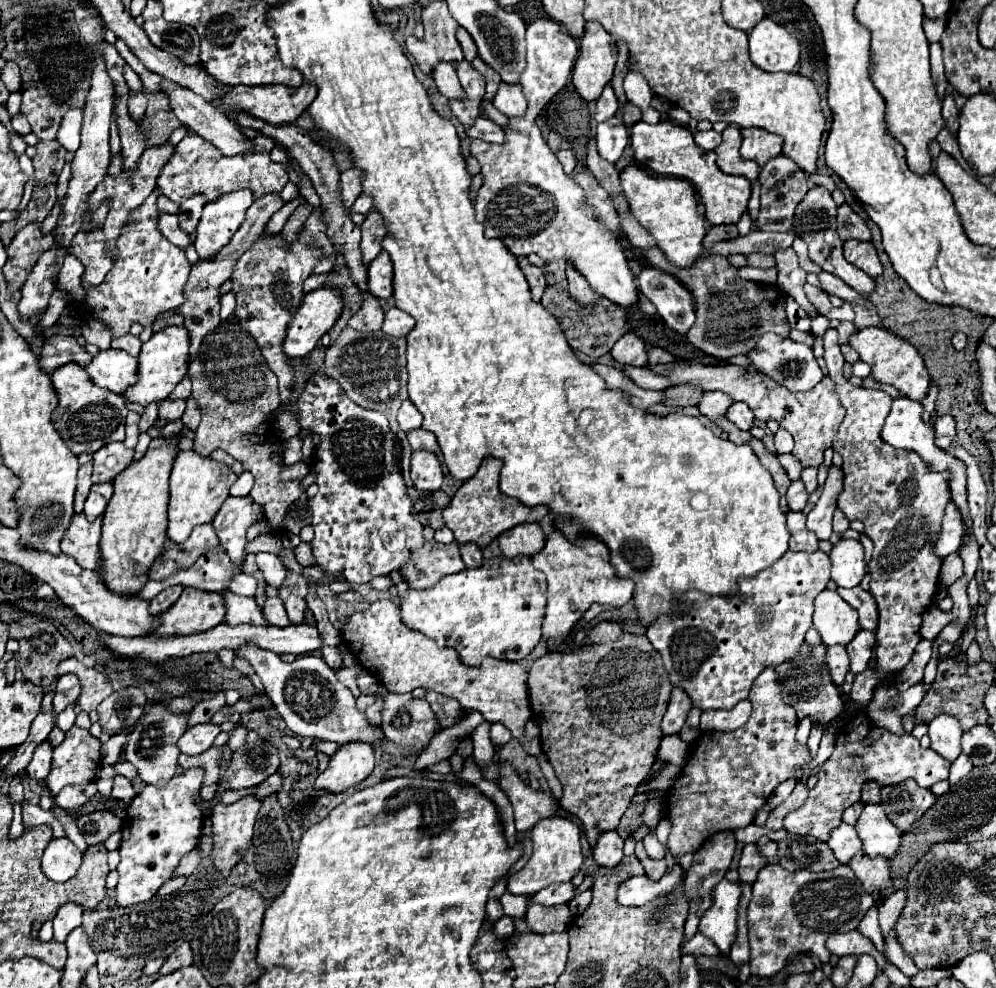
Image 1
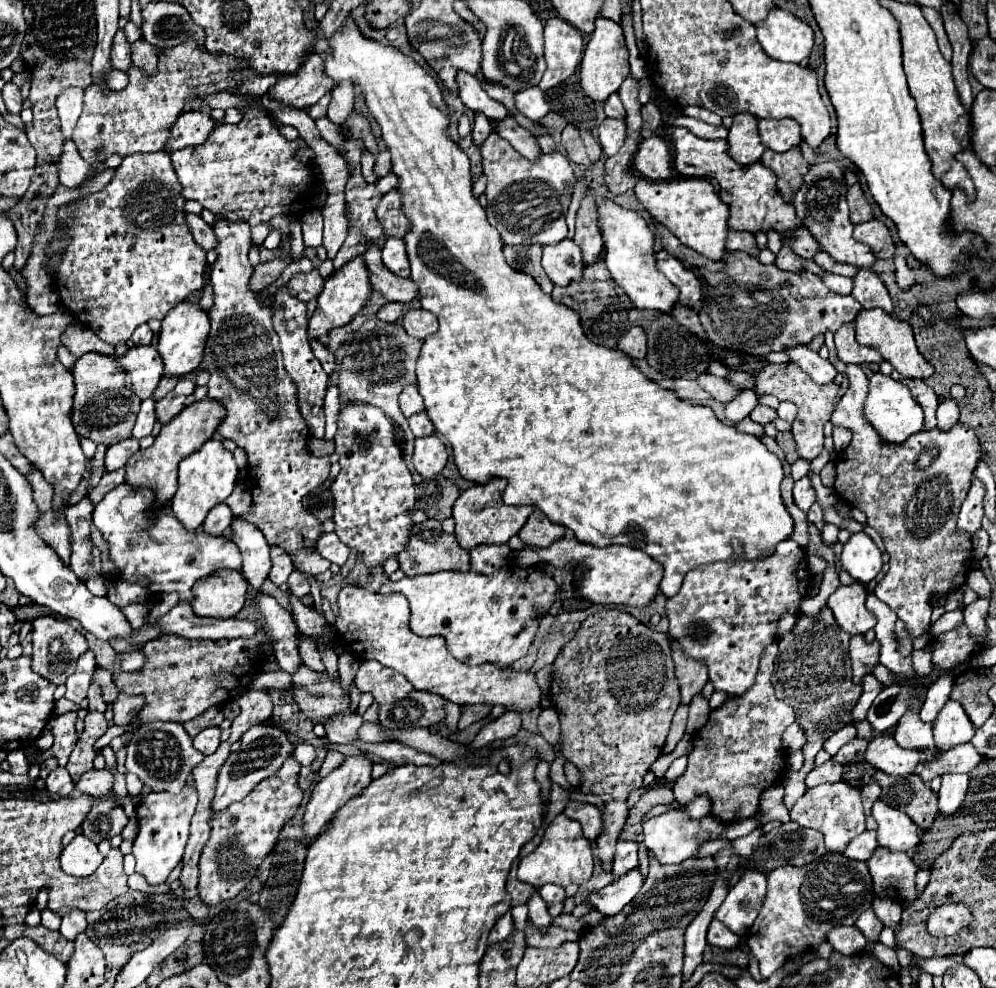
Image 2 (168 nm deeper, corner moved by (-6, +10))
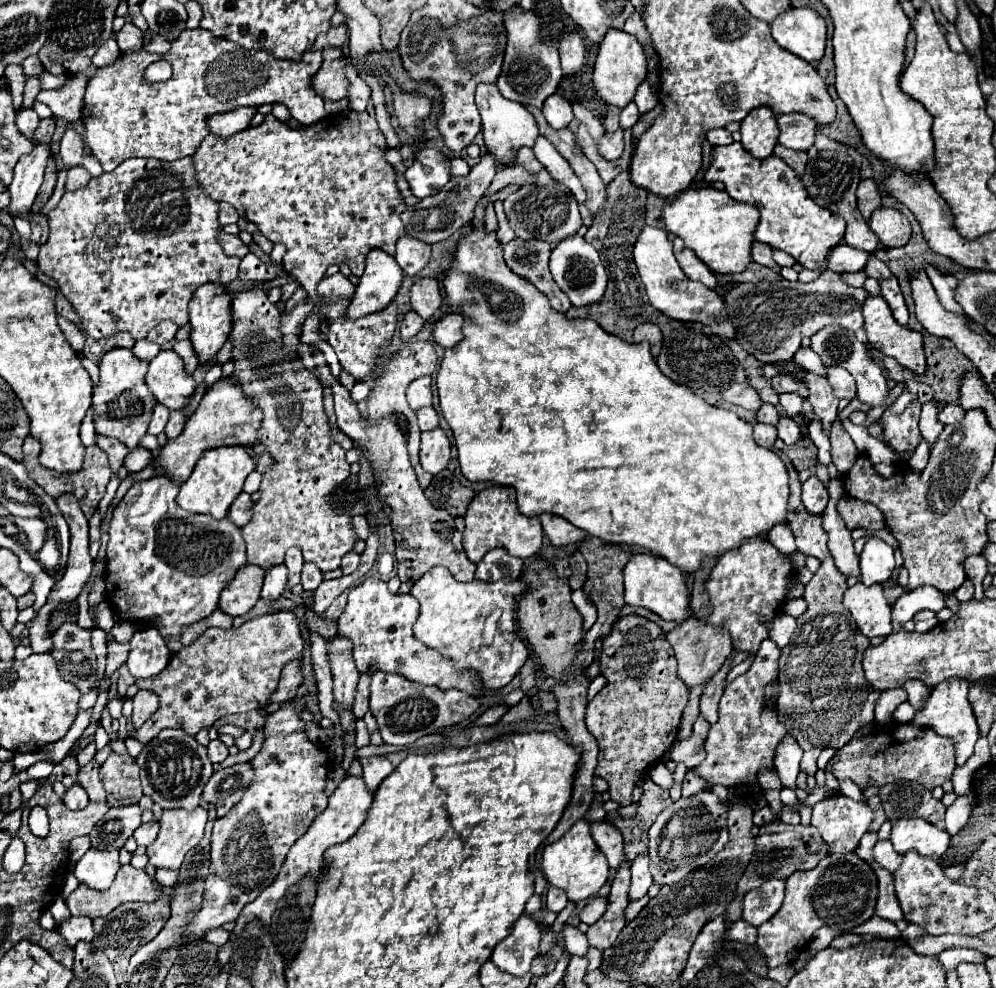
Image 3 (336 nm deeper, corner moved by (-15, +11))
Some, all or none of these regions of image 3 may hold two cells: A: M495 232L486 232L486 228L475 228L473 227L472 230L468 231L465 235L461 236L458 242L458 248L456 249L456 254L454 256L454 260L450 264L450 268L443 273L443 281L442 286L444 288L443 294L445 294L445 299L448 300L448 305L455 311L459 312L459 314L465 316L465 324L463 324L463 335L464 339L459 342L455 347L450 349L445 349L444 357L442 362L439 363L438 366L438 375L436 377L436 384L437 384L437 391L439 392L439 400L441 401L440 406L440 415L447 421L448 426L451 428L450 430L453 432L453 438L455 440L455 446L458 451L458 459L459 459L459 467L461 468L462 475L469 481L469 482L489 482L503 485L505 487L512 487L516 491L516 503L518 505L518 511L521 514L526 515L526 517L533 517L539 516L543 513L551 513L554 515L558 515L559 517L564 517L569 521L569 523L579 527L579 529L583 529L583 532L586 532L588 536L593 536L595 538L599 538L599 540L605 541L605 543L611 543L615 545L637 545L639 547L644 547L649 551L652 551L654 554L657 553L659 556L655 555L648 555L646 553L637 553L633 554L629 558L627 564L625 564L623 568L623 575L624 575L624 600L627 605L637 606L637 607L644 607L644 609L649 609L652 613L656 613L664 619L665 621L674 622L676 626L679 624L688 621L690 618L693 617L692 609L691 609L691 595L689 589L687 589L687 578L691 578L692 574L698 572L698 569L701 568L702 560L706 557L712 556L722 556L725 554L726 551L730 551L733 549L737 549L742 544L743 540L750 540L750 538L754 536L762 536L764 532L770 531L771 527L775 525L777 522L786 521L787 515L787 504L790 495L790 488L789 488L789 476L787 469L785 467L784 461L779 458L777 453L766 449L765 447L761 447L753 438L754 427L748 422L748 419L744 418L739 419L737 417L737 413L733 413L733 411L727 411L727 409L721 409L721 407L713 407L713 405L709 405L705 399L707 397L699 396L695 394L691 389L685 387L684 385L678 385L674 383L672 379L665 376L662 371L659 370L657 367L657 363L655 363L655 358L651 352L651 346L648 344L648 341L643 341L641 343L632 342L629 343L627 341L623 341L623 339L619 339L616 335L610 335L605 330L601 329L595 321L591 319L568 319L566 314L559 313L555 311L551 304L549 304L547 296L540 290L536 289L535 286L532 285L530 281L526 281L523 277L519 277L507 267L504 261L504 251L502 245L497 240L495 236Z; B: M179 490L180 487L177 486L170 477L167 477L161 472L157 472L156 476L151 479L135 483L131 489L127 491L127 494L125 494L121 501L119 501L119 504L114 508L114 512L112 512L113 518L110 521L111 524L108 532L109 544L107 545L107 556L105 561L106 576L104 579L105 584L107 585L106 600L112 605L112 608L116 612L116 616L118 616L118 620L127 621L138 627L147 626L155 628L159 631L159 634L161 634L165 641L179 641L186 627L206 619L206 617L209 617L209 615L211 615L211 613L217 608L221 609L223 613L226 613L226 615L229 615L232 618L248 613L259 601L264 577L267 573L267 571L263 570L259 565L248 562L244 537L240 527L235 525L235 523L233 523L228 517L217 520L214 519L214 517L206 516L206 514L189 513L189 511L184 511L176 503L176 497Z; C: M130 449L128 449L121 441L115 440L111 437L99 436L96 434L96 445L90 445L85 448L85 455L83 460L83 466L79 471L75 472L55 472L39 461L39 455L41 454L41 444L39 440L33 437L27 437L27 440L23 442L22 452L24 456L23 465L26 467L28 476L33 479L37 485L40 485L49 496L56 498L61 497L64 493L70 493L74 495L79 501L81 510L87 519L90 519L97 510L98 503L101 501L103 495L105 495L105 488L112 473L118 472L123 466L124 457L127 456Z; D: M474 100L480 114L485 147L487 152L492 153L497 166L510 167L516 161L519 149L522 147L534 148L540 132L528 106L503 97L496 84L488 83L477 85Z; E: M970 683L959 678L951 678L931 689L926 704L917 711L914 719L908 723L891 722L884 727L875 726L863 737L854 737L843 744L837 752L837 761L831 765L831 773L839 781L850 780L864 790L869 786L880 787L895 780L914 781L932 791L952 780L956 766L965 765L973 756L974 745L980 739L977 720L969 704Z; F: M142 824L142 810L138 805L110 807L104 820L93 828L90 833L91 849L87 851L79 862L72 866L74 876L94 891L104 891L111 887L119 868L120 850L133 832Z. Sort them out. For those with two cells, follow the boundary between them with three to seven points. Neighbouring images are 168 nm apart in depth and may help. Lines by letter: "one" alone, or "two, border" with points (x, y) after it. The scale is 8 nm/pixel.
A: two, border (659, 556), (666, 558), (688, 577)
B: two, border (248, 562), (234, 574), (220, 593), (218, 607)
C: two, border (95, 445), (106, 455), (112, 472)
D: one
E: two, border (909, 722), (929, 726), (939, 735), (948, 736), (954, 743), (956, 765)
F: two, border (91, 848), (105, 850), (119, 850)

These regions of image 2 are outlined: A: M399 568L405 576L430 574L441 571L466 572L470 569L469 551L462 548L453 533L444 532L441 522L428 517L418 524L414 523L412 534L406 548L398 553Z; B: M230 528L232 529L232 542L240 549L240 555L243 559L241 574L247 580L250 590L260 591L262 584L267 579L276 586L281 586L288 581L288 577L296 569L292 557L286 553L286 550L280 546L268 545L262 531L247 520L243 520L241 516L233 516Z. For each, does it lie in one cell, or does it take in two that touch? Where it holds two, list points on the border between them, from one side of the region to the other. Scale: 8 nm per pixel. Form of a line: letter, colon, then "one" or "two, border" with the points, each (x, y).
A: one
B: two, border (270, 545), (268, 551), (270, 561), (268, 578)

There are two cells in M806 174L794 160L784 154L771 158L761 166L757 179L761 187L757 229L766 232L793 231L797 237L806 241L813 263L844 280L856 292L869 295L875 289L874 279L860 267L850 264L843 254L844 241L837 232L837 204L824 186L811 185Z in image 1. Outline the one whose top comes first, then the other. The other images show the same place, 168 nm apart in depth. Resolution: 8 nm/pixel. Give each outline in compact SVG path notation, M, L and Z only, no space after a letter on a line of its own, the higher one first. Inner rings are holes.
M779 154L761 166L758 179L760 180L760 213L757 229L766 232L791 231L796 206L801 202L810 187L810 179L789 156Z
M810 185L808 193L796 206L791 231L806 241L809 257L813 263L821 266L823 271L844 280L856 292L869 295L875 289L875 281L868 274L865 274L860 267L856 267L846 260L843 254L844 241L837 232L837 204L832 198L831 193L824 186Z

